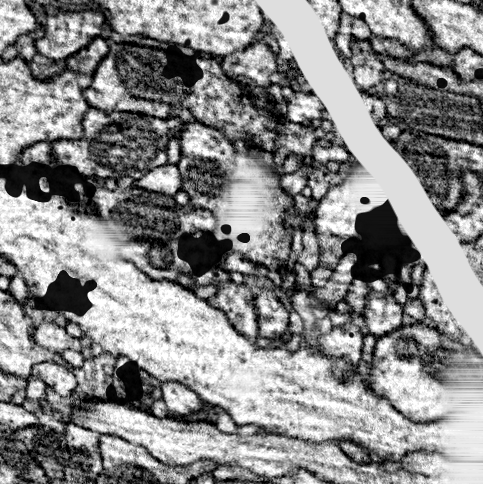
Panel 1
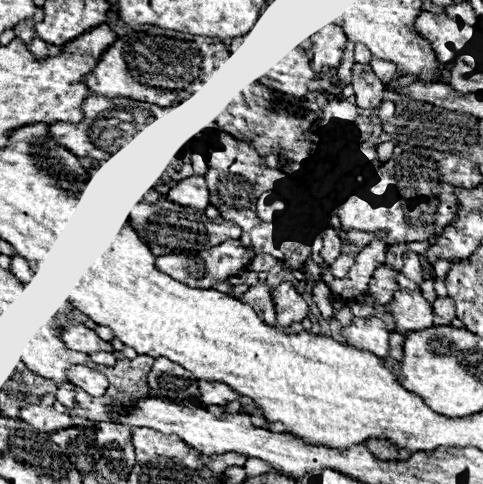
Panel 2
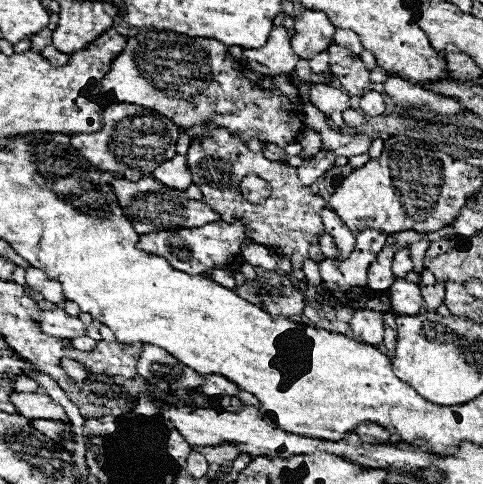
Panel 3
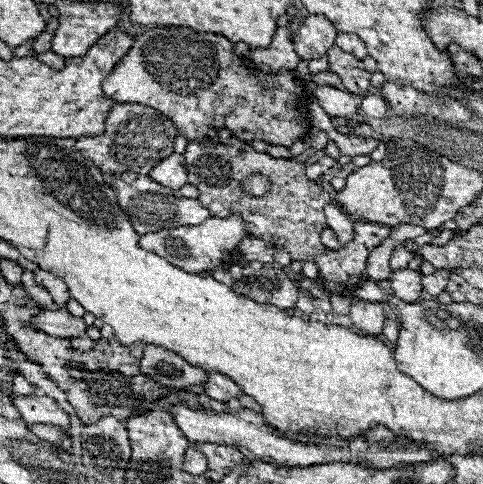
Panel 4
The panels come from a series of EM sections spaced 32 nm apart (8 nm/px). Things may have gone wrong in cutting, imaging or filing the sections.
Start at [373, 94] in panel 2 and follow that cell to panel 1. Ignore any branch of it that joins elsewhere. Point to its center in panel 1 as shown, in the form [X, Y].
[368, 72]

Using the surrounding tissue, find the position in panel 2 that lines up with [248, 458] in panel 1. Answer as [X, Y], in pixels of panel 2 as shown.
[278, 455]

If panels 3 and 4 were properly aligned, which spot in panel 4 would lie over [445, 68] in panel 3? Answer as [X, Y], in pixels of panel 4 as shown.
[447, 71]

